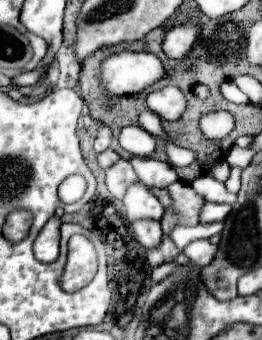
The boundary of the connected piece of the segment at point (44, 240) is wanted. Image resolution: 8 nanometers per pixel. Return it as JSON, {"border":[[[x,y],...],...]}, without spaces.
{"border":[[[52,216],[34,242],[34,256],[42,262],[54,262],[58,258],[58,242],[60,242],[60,218]]]}

